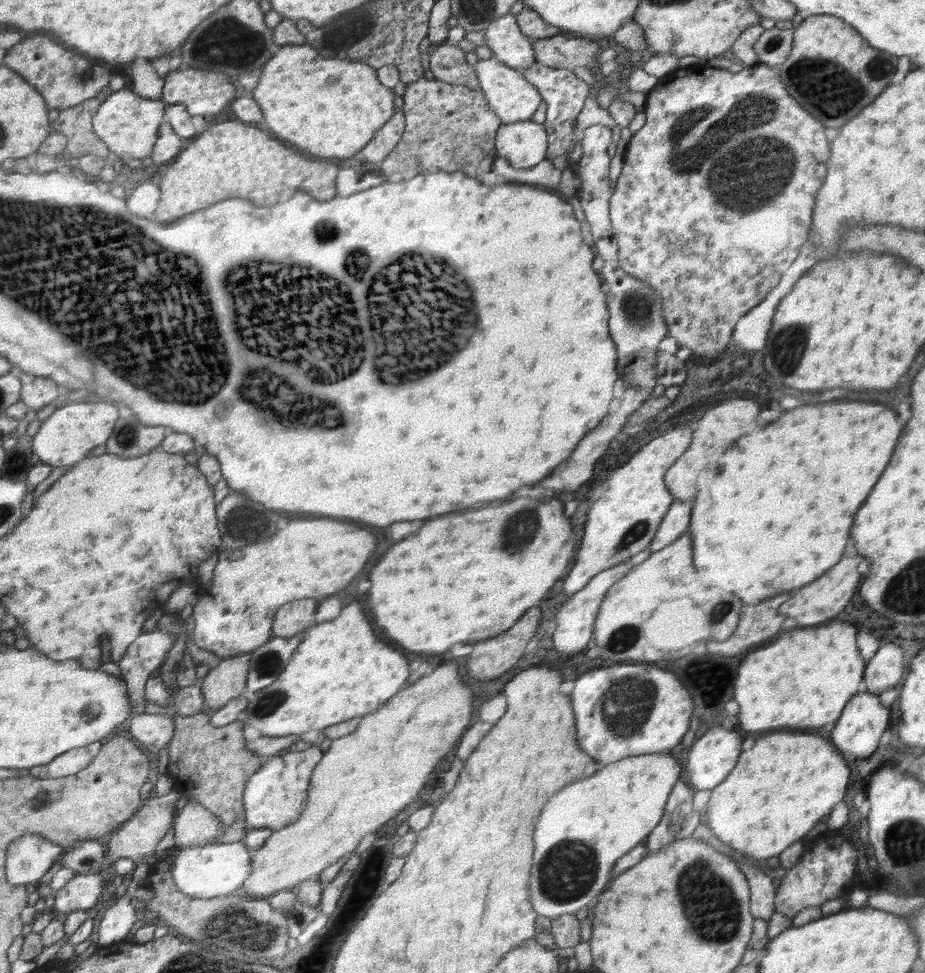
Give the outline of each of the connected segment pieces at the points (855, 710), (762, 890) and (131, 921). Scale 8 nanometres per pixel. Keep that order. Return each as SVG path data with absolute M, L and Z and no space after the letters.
M862 689L860 698L848 701L848 710L844 718L836 721L832 730L831 741L844 752L866 758L878 748L882 733L888 728L889 707L880 702L878 695Z
M752 857L742 858L739 866L747 876L751 889L751 912L756 919L764 919L767 922L768 916L774 912L774 892L778 892L772 884L772 878L766 876L766 872L758 866L759 860Z
M122 898L104 916L99 926L99 940L103 947L121 944L138 921L138 910L130 898Z

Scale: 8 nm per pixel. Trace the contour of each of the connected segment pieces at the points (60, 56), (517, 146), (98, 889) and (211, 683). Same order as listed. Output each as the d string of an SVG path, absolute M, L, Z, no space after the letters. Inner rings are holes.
M32 36L18 44L16 48L9 50L2 64L12 67L15 71L24 75L24 78L30 80L40 88L40 92L47 98L47 103L52 109L71 109L72 107L82 105L83 102L90 101L93 98L104 95L113 81L117 70L111 64L98 64L88 58L82 58L80 54L74 54L66 50L64 46L56 44L48 36ZM36 38L42 46L42 52L36 54Z
M532 121L502 124L495 141L500 158L524 170L546 159L547 144L544 125Z
M79 874L68 886L56 892L54 908L62 914L64 912L88 911L95 908L96 905L102 902L104 888L110 888L104 885L105 880L106 878L102 874Z
M244 653L223 660L209 671L200 682L206 704L214 709L224 708L229 702L240 697L250 676L251 653Z

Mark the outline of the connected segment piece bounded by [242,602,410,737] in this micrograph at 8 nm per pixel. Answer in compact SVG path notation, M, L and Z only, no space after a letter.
M358 602L346 606L332 622L314 624L304 632L303 639L300 654L288 661L280 682L253 693L242 712L244 724L260 730L264 737L322 731L350 718L372 714L398 694L408 680L408 660L390 644L378 640Z

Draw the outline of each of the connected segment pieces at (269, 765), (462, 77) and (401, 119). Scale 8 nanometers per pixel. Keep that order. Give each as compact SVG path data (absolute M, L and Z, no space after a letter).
M312 745L302 751L278 754L265 762L263 768L251 777L243 796L247 828L277 831L291 825L307 805L310 779L322 755L322 750Z
M442 43L437 50L430 55L430 70L434 78L451 85L466 85L472 90L481 89L479 80L476 80L475 66L468 64L464 58L464 52L456 43Z
M396 111L390 121L376 132L374 140L364 146L361 151L362 164L372 167L383 161L392 152L404 131L405 114L402 111Z

